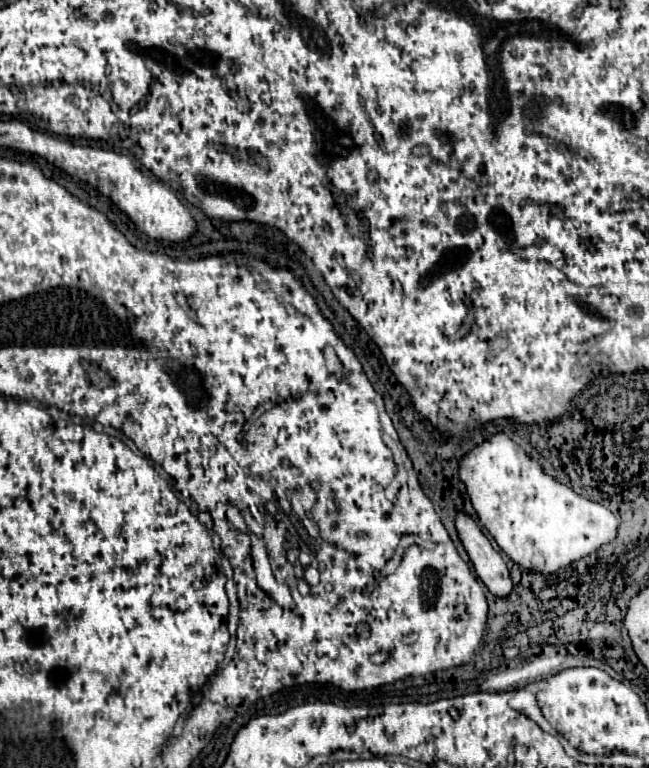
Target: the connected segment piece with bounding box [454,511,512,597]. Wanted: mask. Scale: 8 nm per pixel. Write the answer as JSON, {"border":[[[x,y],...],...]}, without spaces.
{"border":[[[458,511],[454,517],[456,531],[460,535],[460,541],[476,569],[476,575],[482,579],[482,583],[488,587],[490,593],[504,597],[512,591],[512,581],[508,567],[500,553],[492,547],[488,537],[482,533],[478,523],[464,511]]]}

